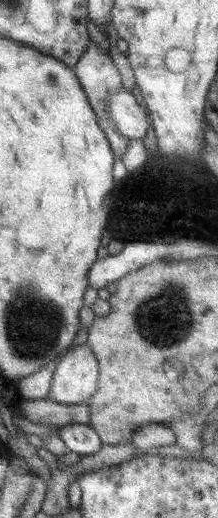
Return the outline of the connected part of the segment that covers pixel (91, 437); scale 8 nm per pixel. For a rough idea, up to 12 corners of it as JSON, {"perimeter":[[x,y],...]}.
{"perimeter":[[65,425],[58,434],[69,451],[82,456],[104,444],[89,425]]}

